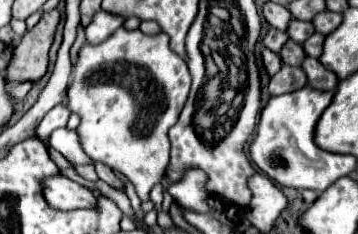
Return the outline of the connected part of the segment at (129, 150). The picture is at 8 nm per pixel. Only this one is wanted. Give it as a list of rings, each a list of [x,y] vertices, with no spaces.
[[[119,27],[109,39],[105,39],[103,43],[99,45],[91,45],[91,43],[85,43],[81,49],[79,49],[79,57],[77,57],[77,63],[73,65],[73,73],[71,73],[71,81],[69,81],[69,87],[67,87],[67,105],[73,113],[79,115],[81,123],[77,127],[77,133],[79,133],[79,141],[81,141],[81,147],[83,151],[93,159],[93,161],[101,161],[105,163],[107,167],[111,167],[113,171],[119,171],[123,173],[133,185],[135,185],[135,193],[139,195],[141,201],[149,201],[149,193],[151,189],[163,179],[165,171],[167,171],[167,165],[169,165],[169,139],[167,139],[167,131],[171,125],[177,123],[179,119],[179,113],[183,109],[183,103],[187,101],[187,95],[189,95],[189,87],[191,87],[191,73],[185,65],[185,61],[173,53],[169,49],[169,37],[165,33],[159,33],[159,35],[143,35],[139,29],[137,31],[129,31],[125,27]]]

